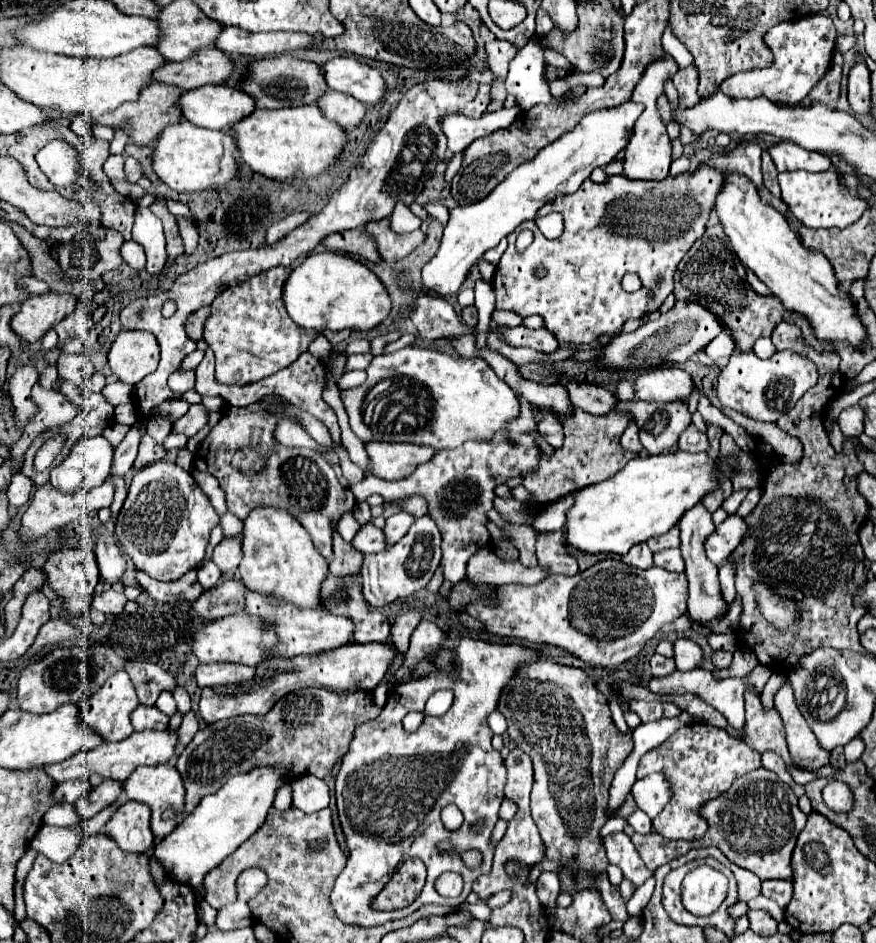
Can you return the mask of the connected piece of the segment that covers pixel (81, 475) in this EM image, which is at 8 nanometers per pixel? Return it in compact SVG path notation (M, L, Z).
M83 437L71 449L69 457L51 469L51 483L59 491L79 491L93 489L101 485L113 463L113 445L103 437Z

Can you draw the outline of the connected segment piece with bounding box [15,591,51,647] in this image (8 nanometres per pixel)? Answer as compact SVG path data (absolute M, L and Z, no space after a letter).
M43 591L31 593L23 605L23 617L15 629L15 637L25 647L31 645L39 627L49 619L51 619L51 611L49 611L49 599L45 597L45 593Z

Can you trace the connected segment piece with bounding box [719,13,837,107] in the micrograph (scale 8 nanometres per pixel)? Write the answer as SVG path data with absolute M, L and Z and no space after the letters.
M813 13L801 19L783 21L765 33L765 43L773 51L773 65L769 69L755 69L745 73L735 73L721 83L721 91L731 99L755 99L767 97L771 103L795 107L807 93L823 79L833 61L835 49L835 25L829 15Z

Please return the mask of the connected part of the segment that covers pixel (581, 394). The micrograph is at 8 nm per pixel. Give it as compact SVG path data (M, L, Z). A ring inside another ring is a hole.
M569 383L565 385L569 395L571 395L571 403L575 403L575 407L591 413L591 415L607 415L609 411L615 411L617 407L617 397L607 391L605 387L597 387L597 385L579 385L579 383Z

